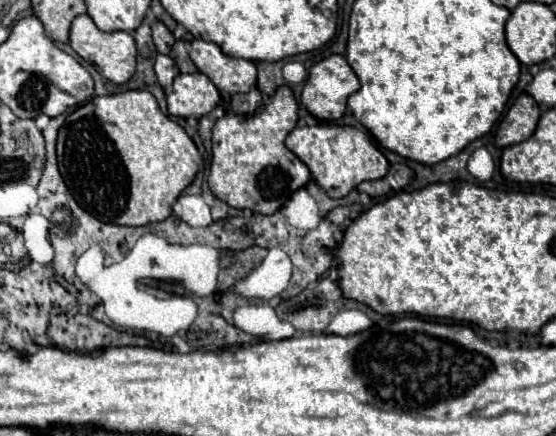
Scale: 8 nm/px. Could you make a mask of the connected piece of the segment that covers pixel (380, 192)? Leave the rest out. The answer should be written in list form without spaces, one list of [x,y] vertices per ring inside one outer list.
[[[381,178],[381,180],[361,182],[361,184],[357,186],[357,190],[359,190],[359,192],[369,194],[371,198],[377,198],[377,196],[385,196],[385,194],[389,194],[389,192],[391,192],[391,186],[387,184],[387,180],[385,180],[385,178]]]

